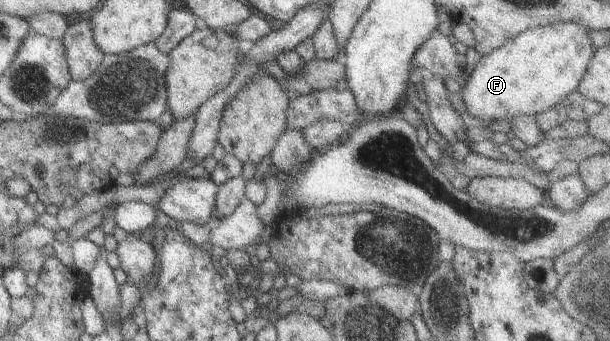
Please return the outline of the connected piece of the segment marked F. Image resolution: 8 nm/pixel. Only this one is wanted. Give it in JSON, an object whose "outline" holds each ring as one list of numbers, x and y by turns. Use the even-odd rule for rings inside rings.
{"outline":[[574,22,524,30,473,65,460,90,466,113,481,119,486,126,495,120,508,121,519,115,535,116,546,111,576,90,593,51,588,30]]}

